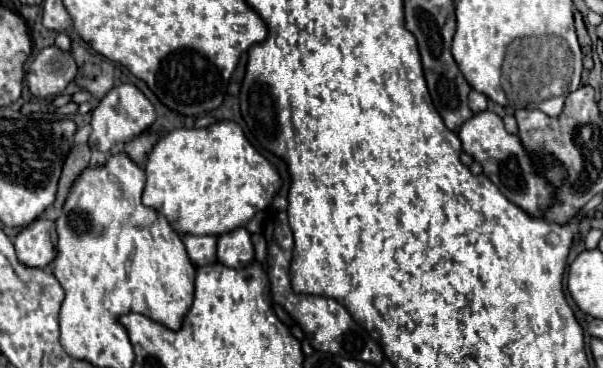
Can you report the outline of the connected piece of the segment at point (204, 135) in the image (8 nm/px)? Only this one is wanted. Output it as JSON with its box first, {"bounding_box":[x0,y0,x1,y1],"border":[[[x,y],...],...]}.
{"bounding_box":[142,120,282,236],"border":[[[228,120],[216,122],[206,128],[180,128],[164,134],[150,152],[144,170],[146,188],[142,204],[164,214],[174,232],[194,236],[222,236],[222,232],[244,228],[258,210],[264,210],[272,202],[272,196],[282,184],[276,168],[252,148],[252,144],[244,138],[242,128],[236,122]]]}

